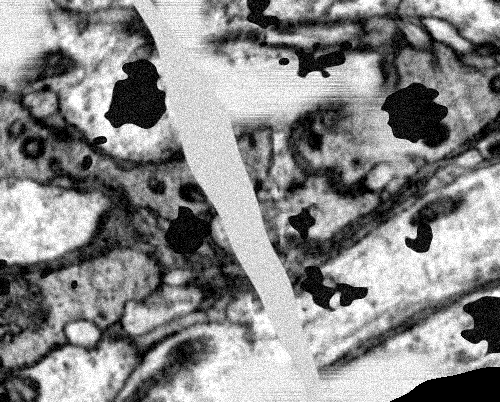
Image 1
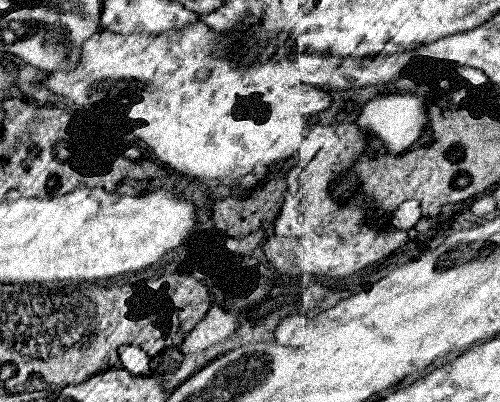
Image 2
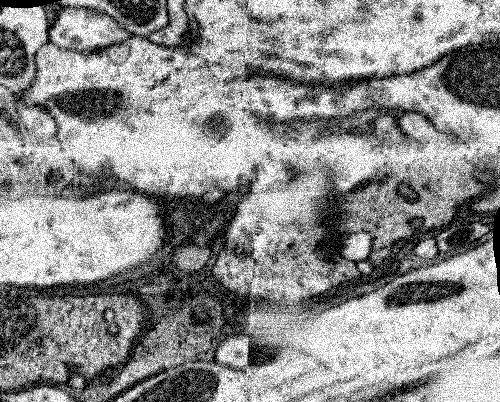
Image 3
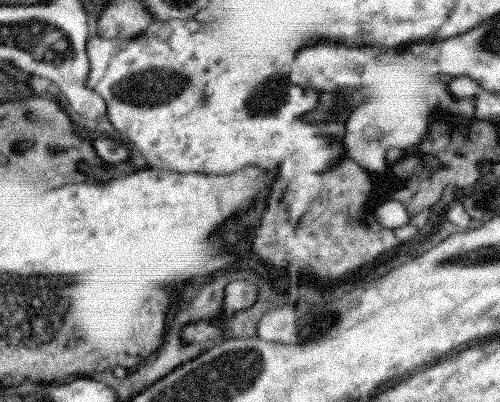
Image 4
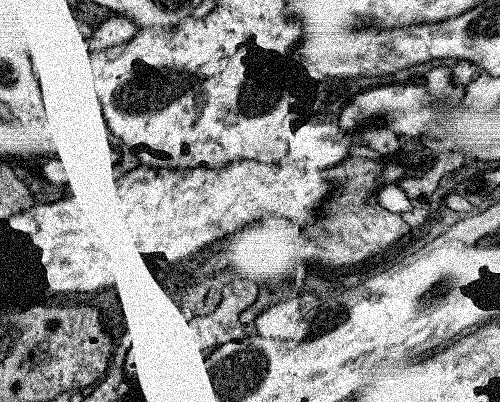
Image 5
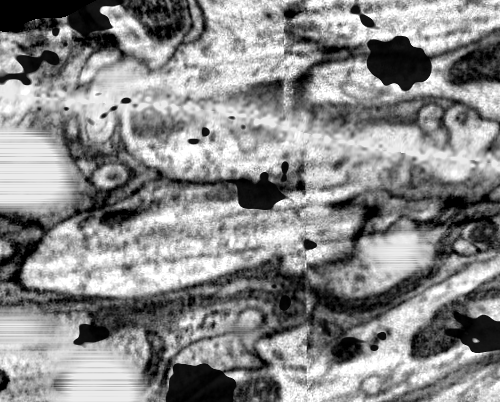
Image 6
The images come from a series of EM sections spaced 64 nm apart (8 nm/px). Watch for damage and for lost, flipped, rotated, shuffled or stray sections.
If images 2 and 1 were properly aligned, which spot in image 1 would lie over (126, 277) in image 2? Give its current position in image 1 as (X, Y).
(65, 259)

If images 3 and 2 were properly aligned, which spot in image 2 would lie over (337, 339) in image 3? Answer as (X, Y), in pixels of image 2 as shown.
(392, 305)

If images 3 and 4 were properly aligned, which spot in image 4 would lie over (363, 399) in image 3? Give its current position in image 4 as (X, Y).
(410, 369)

